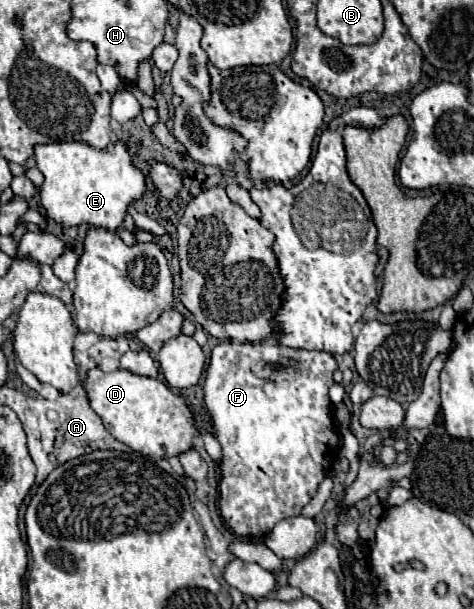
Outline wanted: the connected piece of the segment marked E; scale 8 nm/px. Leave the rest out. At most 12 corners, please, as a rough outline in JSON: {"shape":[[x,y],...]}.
{"shape":[[128,146],[34,148],[46,216],[116,230],[144,176]]}

